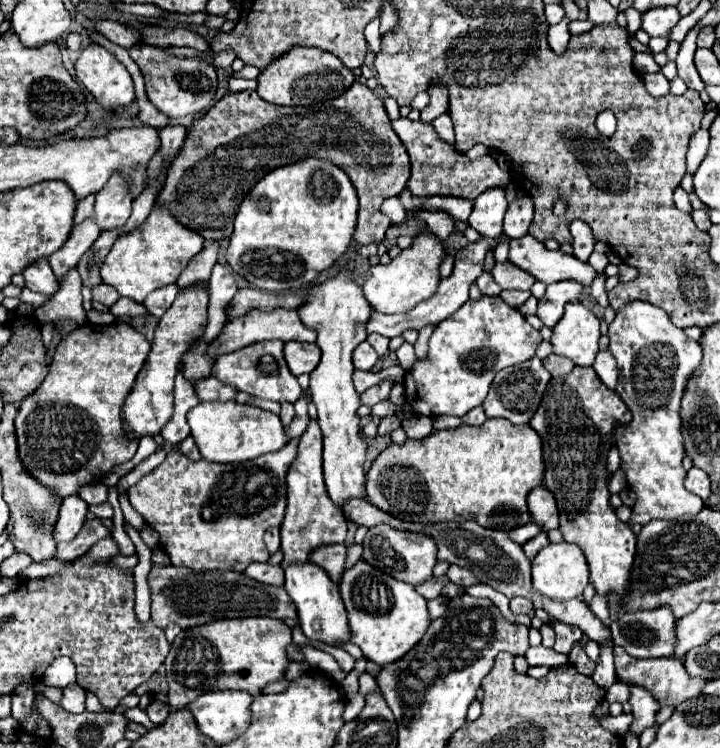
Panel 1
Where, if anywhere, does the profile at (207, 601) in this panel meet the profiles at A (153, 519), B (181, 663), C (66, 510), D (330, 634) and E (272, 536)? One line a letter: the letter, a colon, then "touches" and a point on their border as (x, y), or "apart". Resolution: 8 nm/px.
A: touches (205, 570)
B: touches (234, 618)
C: apart
D: touches (291, 600)
E: apart

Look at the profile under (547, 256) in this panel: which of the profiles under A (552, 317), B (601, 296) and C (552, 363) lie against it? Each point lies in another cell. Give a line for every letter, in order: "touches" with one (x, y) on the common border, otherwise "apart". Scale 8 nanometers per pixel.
A: touches (567, 279)
B: touches (593, 279)
C: apart

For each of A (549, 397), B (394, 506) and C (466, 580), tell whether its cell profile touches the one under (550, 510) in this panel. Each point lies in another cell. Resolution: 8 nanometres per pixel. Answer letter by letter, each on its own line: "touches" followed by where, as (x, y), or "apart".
A: touches (555, 503)
B: touches (527, 503)
C: apart

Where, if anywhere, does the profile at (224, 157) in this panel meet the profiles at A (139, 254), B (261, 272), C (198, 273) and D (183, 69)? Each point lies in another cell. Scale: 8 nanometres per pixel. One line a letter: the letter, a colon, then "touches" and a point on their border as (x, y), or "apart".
A: touches (181, 223)
B: touches (295, 163)
C: touches (213, 241)
D: touches (206, 110)

